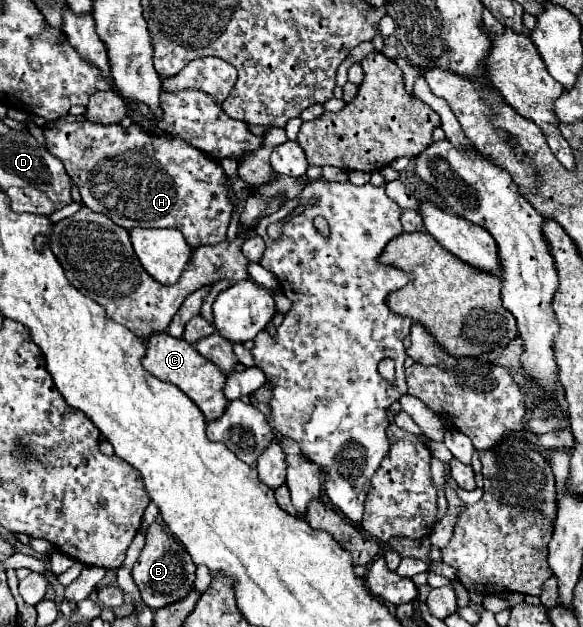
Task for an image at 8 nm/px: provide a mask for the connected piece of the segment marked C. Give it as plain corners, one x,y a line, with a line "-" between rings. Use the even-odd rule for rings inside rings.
166,331
152,333
148,339
144,339
144,345
146,345
146,355
142,357
142,367
148,373
182,389
198,405
198,409
204,413
206,421
218,419
224,413
224,409
228,405
228,401
222,393
222,389
226,385
226,375
212,361
208,361
200,353
196,353
196,349
186,339
170,337

